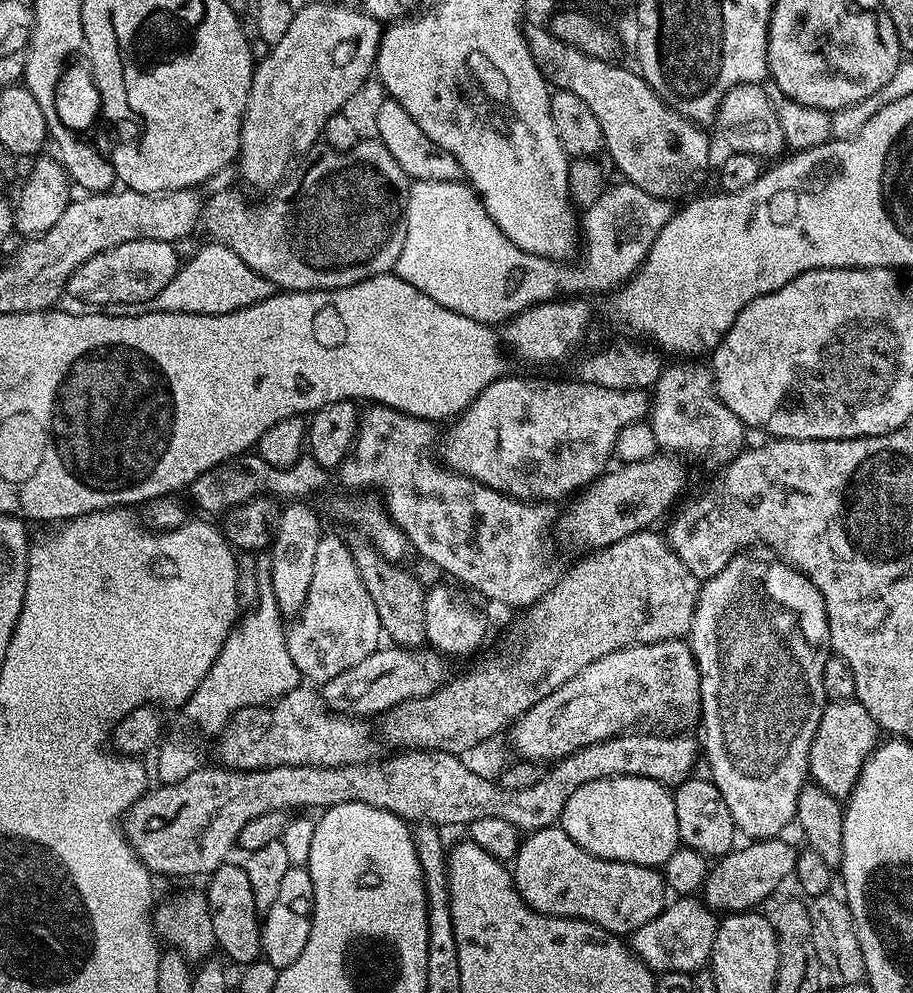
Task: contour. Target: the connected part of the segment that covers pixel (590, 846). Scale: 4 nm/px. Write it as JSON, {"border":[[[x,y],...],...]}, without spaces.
{"border":[[[612,776],[608,780],[586,782],[586,786],[574,790],[574,794],[570,794],[570,802],[566,802],[558,824],[559,827],[566,830],[566,834],[570,834],[570,838],[574,838],[574,842],[578,842],[578,846],[582,846],[587,852],[603,860],[621,860],[627,864],[637,864],[638,866],[659,869],[670,858],[670,854],[674,854],[677,848],[681,847],[680,834],[678,832],[678,813],[674,810],[672,792],[665,785],[641,776]]]}

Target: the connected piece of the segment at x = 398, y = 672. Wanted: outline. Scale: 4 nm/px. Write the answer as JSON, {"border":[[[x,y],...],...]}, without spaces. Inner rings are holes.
{"border":[[[380,646],[356,666],[322,684],[319,693],[333,712],[357,718],[379,717],[407,700],[421,700],[444,687],[450,679],[449,661],[435,650]]]}

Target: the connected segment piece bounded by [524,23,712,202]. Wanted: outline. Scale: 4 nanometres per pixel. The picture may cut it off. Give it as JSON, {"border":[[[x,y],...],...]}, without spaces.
{"border":[[[543,23],[527,25],[524,28],[524,40],[538,70],[549,85],[561,92],[578,94],[578,98],[582,98],[582,102],[590,106],[604,135],[603,147],[606,152],[608,148],[609,158],[616,163],[617,170],[624,175],[621,177],[627,183],[646,190],[646,194],[654,194],[669,202],[676,202],[679,196],[691,197],[697,191],[695,188],[703,182],[704,175],[708,172],[708,155],[712,152],[711,146],[708,145],[708,136],[701,125],[693,124],[691,120],[668,107],[659,94],[644,81],[639,71],[632,69],[631,72],[628,68],[619,68],[619,63],[591,57],[590,54],[556,38],[548,32]]]}

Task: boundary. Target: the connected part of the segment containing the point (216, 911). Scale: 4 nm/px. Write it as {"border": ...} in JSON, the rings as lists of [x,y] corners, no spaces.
{"border":[[[229,862],[219,867],[207,879],[205,900],[214,929],[216,945],[238,966],[252,964],[261,957],[260,913],[254,906],[254,894],[251,893],[250,878],[247,877],[243,865]]]}

